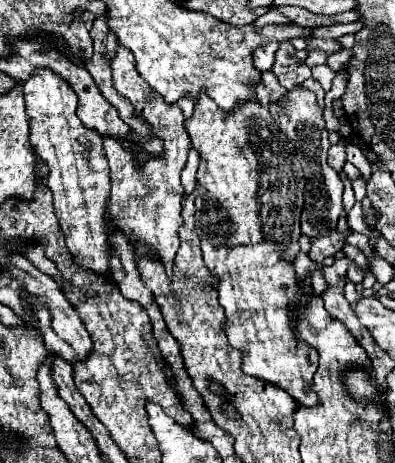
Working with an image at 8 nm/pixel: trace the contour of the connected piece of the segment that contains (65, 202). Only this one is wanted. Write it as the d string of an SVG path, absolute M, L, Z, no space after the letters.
M36 69L24 83L24 99L32 131L30 143L36 157L48 167L46 187L54 193L54 213L64 231L66 247L78 265L110 275L104 225L104 209L108 205L108 163L102 149L102 137L84 127L76 115L76 93L62 77L48 69Z

